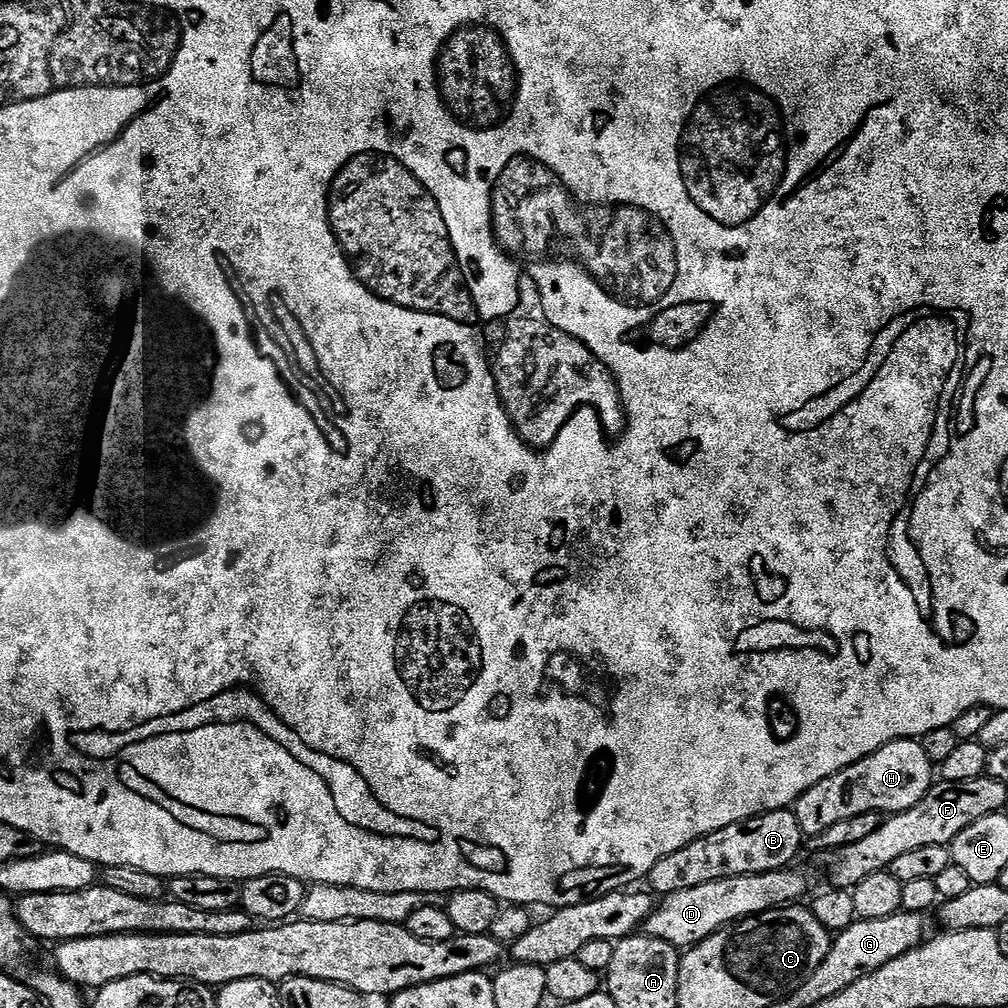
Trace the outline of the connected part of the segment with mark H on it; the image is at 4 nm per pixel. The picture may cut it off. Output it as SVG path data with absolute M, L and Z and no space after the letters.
M916 738L891 740L857 764L846 766L846 770L806 790L806 794L796 800L794 811L805 837L817 836L822 834L822 830L827 830L846 818L855 818L857 814L895 814L910 810L910 806L922 802L933 783L934 765L926 754L923 743Z

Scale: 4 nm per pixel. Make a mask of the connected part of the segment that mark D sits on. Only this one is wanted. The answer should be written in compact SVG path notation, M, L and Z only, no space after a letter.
M792 871L722 878L714 882L702 882L702 886L690 886L690 890L678 890L678 894L665 896L657 903L650 918L643 924L643 935L662 938L676 949L687 950L727 924L769 912L772 908L795 905L799 901L796 899L807 890L808 880L802 873Z

